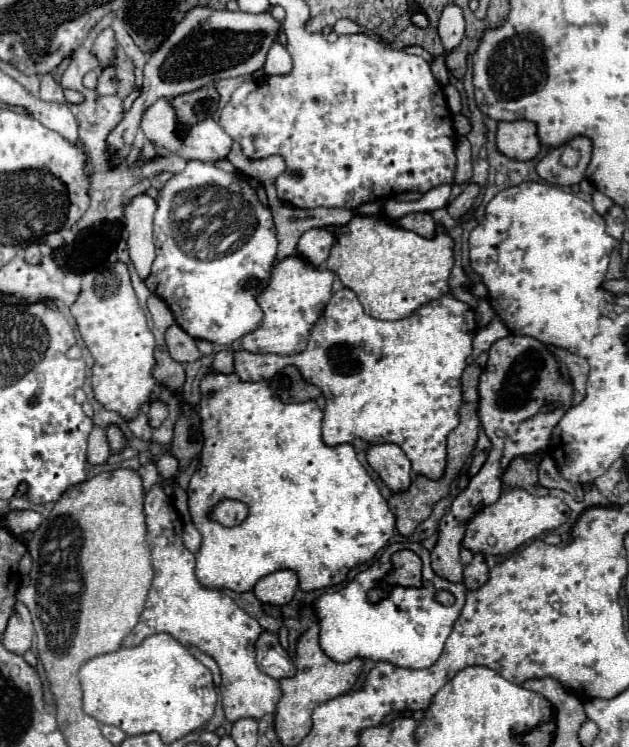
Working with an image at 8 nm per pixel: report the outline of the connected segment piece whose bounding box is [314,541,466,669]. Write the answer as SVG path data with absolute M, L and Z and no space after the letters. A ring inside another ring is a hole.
M414 541L394 543L384 549L384 553L376 559L376 563L370 569L360 571L346 587L332 593L322 593L314 601L320 625L320 647L330 659L338 663L348 663L354 657L362 657L372 661L388 661L396 667L406 667L406 669L426 669L434 665L436 659L440 657L444 641L448 639L456 619L460 617L464 599L466 599L464 583L452 583L448 579L438 577L430 567L430 551L426 547ZM400 549L412 549L414 553L420 555L424 563L422 587L392 585L388 597L380 599L378 603L370 603L366 597L368 591L382 583L382 579L388 575L392 567L390 561L392 553ZM442 589L454 593L456 597L454 605L446 607L434 599L436 591Z

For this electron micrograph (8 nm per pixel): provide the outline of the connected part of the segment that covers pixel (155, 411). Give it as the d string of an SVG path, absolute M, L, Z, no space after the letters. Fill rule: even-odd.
M152 401L152 407L150 407L149 425L152 428L159 427L162 421L168 417L168 405L162 403L162 401Z

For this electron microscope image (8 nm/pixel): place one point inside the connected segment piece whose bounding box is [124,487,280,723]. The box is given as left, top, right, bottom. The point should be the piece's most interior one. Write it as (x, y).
(196, 616)

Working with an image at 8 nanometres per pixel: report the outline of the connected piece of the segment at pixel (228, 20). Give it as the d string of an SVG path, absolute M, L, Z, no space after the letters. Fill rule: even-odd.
M194 7L188 15L174 27L168 39L150 55L144 67L144 85L140 97L132 103L130 111L122 121L108 133L106 143L110 151L110 165L120 165L126 161L134 135L140 127L144 111L158 99L172 99L206 87L210 81L216 83L226 77L252 75L260 71L270 45L280 31L280 23L270 13L244 13L244 11L214 11L208 7Z

